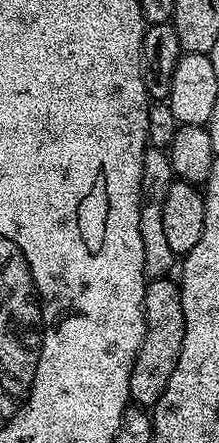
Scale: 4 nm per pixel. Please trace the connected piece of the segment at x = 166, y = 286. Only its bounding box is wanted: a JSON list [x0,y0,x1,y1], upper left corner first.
[129,277,183,408]

